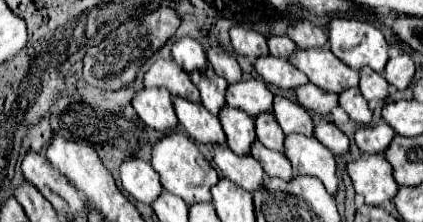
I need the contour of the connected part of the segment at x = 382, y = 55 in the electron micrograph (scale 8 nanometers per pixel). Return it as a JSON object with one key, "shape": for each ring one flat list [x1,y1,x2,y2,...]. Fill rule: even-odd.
{"shape":[[331,19,329,47,345,65,357,71,371,67,383,73,383,65,389,61,389,43,383,33,375,25,359,19]]}

